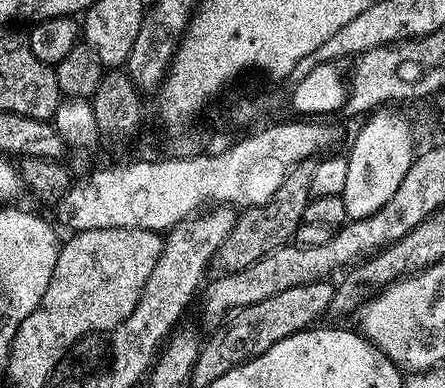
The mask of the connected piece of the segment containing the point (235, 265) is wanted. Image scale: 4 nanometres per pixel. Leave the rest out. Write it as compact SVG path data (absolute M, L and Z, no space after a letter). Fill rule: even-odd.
M301 160L288 171L283 184L261 206L249 206L241 209L231 223L228 238L221 244L218 253L219 261L228 265L229 271L238 271L254 264L259 258L267 256L272 250L281 246L287 246L295 239L296 230L304 221L306 204L314 196L312 193L312 181L314 180L314 168L316 162Z

